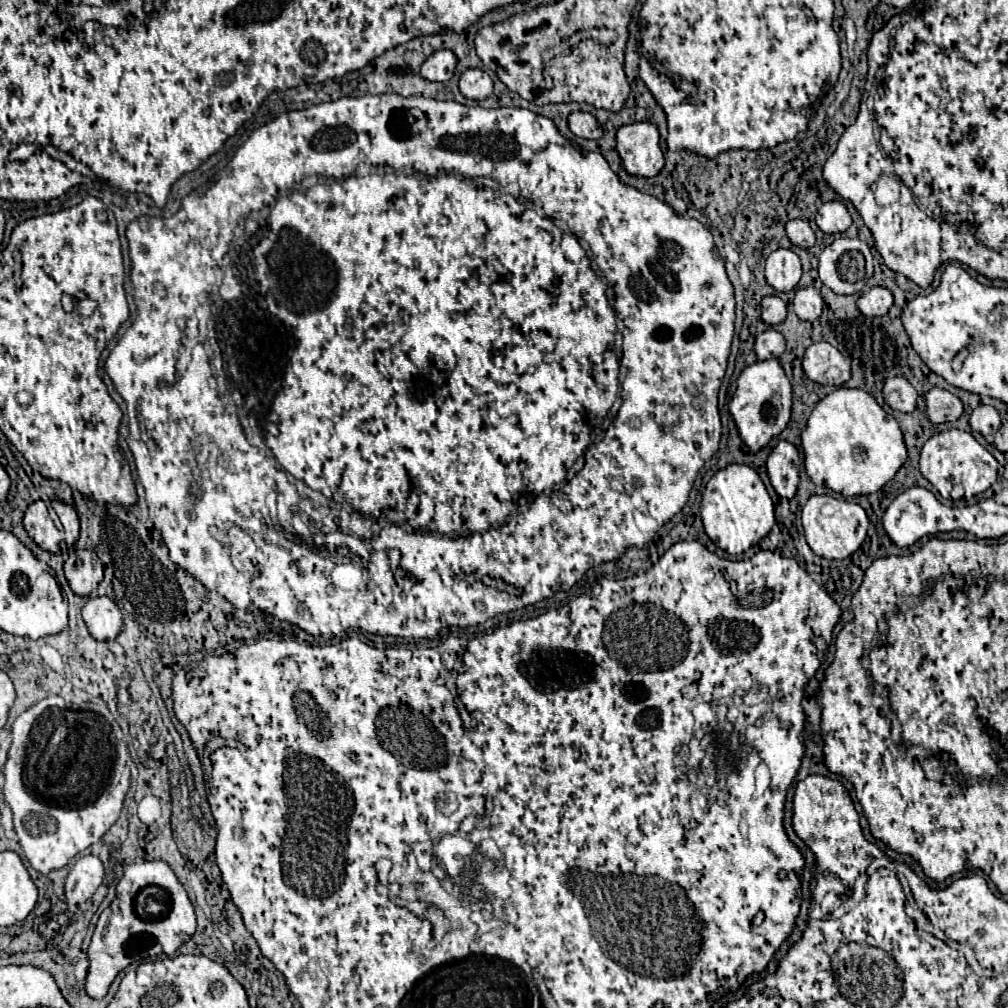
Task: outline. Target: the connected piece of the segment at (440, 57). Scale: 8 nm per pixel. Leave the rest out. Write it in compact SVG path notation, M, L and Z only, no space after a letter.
M436 50L422 64L420 74L430 82L446 82L452 78L456 68L456 56L452 50Z

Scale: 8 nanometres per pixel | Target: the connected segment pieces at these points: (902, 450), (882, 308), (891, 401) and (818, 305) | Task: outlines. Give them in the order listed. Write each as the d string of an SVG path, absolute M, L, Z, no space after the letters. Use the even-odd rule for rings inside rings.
M838 388L816 404L816 408L808 418L806 430L802 432L802 450L810 480L816 486L826 486L842 496L860 496L880 490L886 482L890 482L896 476L896 472L908 458L904 436L894 416L886 414L884 408L874 400L874 396L860 388ZM856 446L858 446L858 456L854 458L852 452Z
M874 286L858 298L858 310L866 316L884 316L892 306L892 292L884 286Z
M894 376L884 382L884 402L892 410L912 412L916 408L916 390L904 376Z
M808 286L808 288L796 290L792 306L794 306L794 312L798 314L800 320L814 320L820 316L824 302L822 302L820 292L814 286Z

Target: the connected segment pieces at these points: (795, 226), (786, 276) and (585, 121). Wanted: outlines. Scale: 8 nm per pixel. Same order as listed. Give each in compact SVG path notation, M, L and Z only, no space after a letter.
M800 218L790 220L790 222L786 224L786 236L790 238L792 244L802 246L802 248L810 248L810 246L814 246L814 242L816 242L810 224L808 224L806 220L800 220Z
M778 248L766 258L766 282L778 292L796 288L802 276L802 264L794 250Z
M576 110L570 114L568 118L568 126L570 130L580 136L580 138L592 138L592 140L598 140L602 138L602 126L598 124L598 120L590 114L590 112L582 112L582 110Z

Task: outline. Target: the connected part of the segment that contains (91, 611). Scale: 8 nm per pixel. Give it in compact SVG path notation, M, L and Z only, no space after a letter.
M92 596L82 608L82 618L96 640L112 640L122 630L122 610L108 596Z

